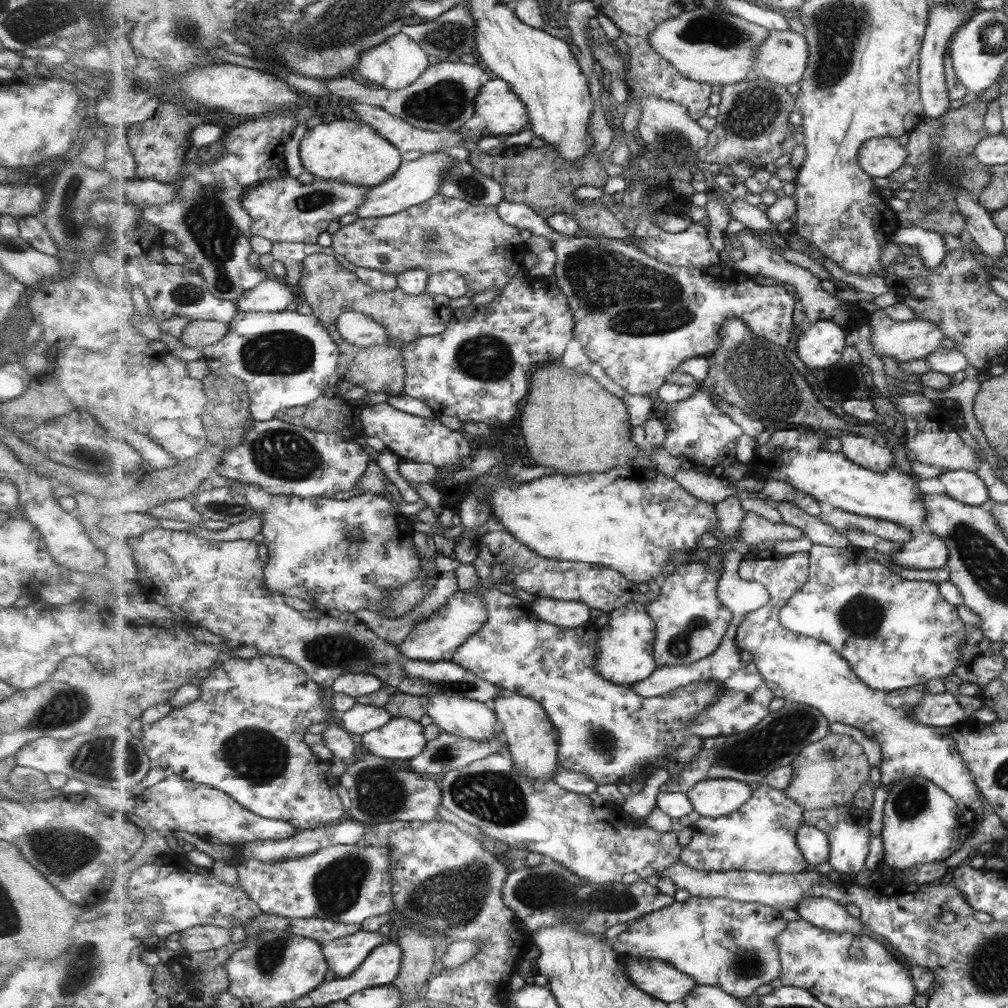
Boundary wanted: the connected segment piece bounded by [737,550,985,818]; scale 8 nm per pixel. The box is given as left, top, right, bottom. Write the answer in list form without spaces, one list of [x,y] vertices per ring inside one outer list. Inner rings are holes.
[[[809,550],[787,554],[779,558],[756,559],[748,556],[740,564],[740,575],[747,581],[763,584],[771,594],[771,601],[767,605],[749,613],[740,624],[737,632],[737,645],[739,645],[739,649],[753,654],[752,662],[756,664],[776,697],[784,699],[785,703],[799,702],[811,705],[819,709],[831,724],[845,723],[860,728],[867,736],[877,739],[881,746],[881,762],[878,771],[880,782],[885,786],[893,784],[897,780],[923,776],[945,789],[945,792],[948,792],[963,810],[974,810],[978,818],[985,816],[985,804],[981,800],[982,792],[979,790],[974,774],[957,750],[957,742],[953,740],[953,727],[939,726],[939,728],[935,728],[935,726],[927,726],[927,724],[919,722],[917,718],[915,720],[911,718],[913,707],[917,707],[923,696],[929,693],[925,684],[917,684],[917,686],[893,692],[871,688],[856,675],[849,661],[845,660],[845,657],[841,656],[841,653],[837,652],[833,645],[800,635],[781,624],[781,619],[779,619],[781,610],[788,605],[792,596],[796,595],[809,582],[811,576]]]

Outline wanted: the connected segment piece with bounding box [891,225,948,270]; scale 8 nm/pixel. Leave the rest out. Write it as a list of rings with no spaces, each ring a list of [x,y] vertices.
[[[913,225],[911,228],[899,227],[893,232],[893,243],[915,246],[917,253],[921,254],[925,266],[929,270],[935,270],[942,260],[948,256],[945,238],[935,231],[919,228]]]

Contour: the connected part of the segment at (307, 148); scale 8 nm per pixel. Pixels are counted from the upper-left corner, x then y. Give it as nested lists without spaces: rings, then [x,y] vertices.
[[[335,119],[326,123],[313,121],[303,134],[299,156],[306,170],[320,179],[364,187],[383,184],[400,170],[402,152],[369,123],[359,119]]]

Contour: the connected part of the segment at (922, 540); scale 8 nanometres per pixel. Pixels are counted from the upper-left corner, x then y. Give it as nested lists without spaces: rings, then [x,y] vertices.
[[[921,534],[906,542],[901,552],[889,554],[895,565],[912,569],[945,569],[951,549],[937,534]]]

